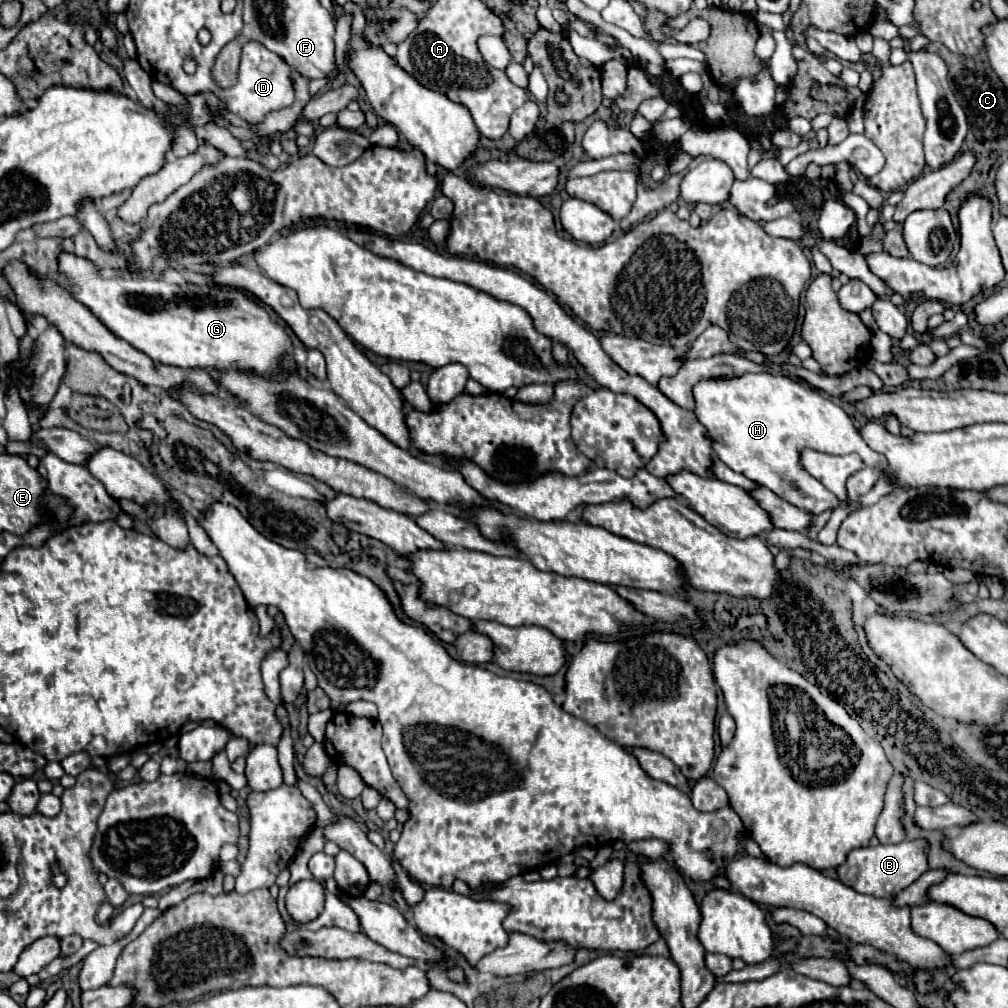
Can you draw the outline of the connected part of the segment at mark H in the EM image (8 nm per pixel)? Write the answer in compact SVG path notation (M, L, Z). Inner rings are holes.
M744 373L732 379L702 379L694 385L692 395L696 401L696 419L706 427L706 437L720 461L798 509L818 515L846 505L800 467L798 455L806 447L830 455L858 453L862 457L866 469L852 475L846 483L850 501L868 493L886 469L886 459L864 443L852 419L830 397L786 375Z

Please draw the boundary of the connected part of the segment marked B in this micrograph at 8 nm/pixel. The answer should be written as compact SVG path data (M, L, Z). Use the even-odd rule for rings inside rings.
M902 841L896 845L876 845L876 847L862 847L852 849L848 853L846 863L836 867L838 879L852 887L858 893L874 895L874 897L894 897L900 891L904 891L908 885L912 885L924 871L928 871L926 861L926 841Z

